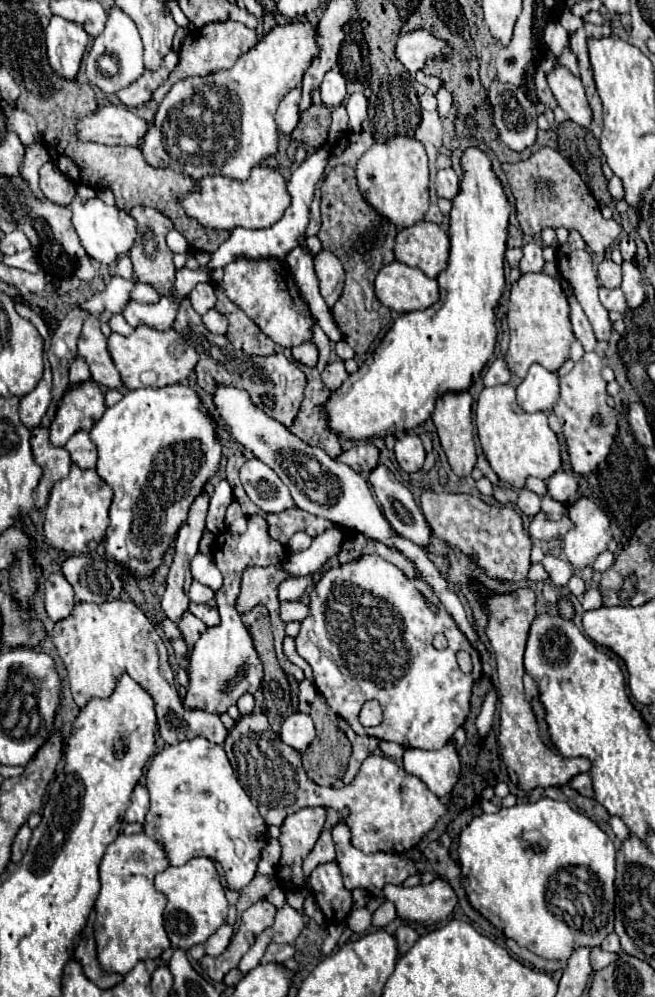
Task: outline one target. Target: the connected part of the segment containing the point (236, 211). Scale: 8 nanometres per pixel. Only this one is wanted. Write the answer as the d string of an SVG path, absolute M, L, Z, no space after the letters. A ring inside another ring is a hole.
M256 166L252 170L250 178L244 182L214 174L214 176L204 176L202 180L198 180L196 186L198 186L198 190L180 198L178 204L184 208L184 212L190 218L198 220L206 228L216 228L216 230L234 230L238 226L242 226L242 228L268 228L274 222L278 222L278 218L282 218L286 206L290 206L290 194L286 194L286 180L276 170L272 170L268 166Z

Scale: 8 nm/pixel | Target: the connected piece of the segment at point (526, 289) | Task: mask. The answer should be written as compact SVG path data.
M534 272L534 274L522 274L518 282L512 284L510 290L510 302L508 302L508 324L510 324L510 346L504 356L508 368L512 374L518 378L524 378L528 368L538 362L546 370L556 372L568 358L570 358L570 344L574 342L574 332L570 324L570 306L566 300L566 294L562 292L562 286L558 280L544 272Z

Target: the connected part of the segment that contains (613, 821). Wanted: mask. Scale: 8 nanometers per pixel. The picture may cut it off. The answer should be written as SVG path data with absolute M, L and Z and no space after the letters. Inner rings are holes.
M610 816L610 820L608 820L608 824L610 824L610 828L612 828L612 832L616 834L616 838L620 838L620 840L626 840L628 836L630 836L630 830L628 830L628 826L618 818L618 816Z

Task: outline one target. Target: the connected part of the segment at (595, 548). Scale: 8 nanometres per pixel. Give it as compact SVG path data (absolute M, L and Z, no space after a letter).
M590 498L572 504L570 518L576 526L564 536L564 554L576 570L588 568L612 540L610 520Z

